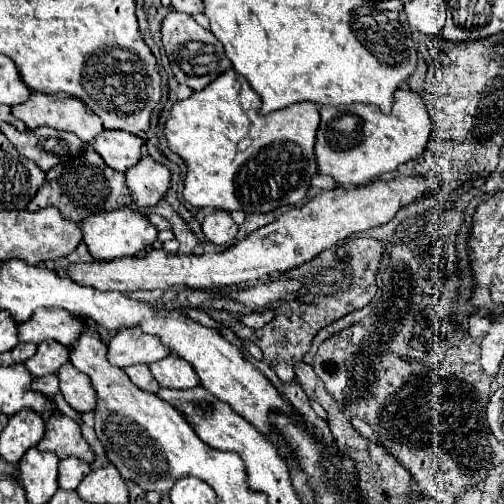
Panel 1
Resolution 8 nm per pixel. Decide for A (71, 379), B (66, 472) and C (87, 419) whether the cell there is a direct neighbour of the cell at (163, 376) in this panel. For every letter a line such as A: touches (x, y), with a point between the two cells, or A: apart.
A: apart
B: apart
C: apart

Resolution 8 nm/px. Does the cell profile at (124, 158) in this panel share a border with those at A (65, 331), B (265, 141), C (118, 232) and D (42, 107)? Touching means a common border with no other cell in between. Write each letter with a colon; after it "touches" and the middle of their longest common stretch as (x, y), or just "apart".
A: apart
B: apart
C: apart
D: touches (97, 135)

